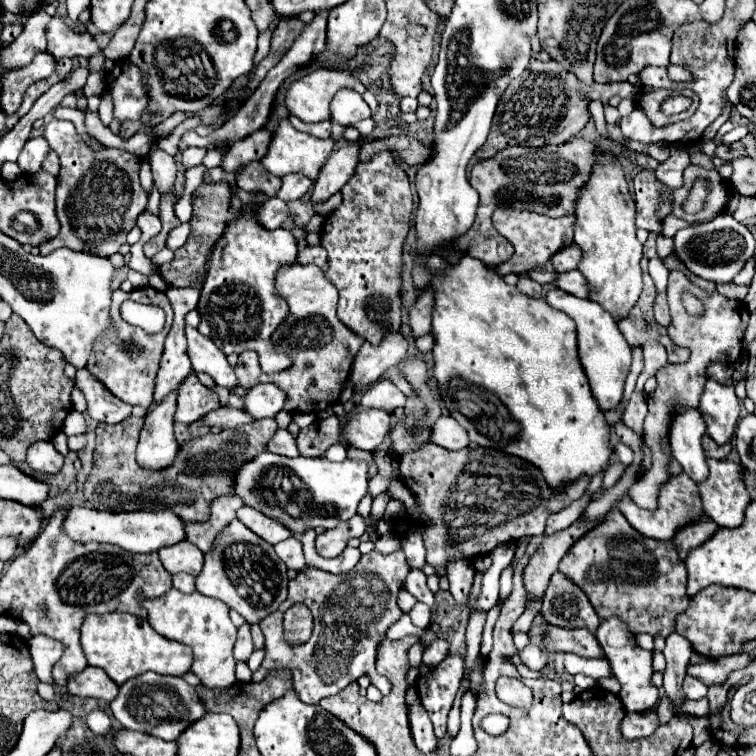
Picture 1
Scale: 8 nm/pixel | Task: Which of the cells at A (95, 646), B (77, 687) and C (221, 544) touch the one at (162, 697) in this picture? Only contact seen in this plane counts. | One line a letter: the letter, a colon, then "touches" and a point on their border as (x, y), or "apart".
A: touches (151, 671)
B: touches (116, 695)
C: apart

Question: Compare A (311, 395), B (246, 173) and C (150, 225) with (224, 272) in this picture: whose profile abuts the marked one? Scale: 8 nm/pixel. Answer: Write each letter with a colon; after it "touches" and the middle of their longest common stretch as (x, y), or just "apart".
A: touches (278, 326)
B: touches (261, 192)
C: apart

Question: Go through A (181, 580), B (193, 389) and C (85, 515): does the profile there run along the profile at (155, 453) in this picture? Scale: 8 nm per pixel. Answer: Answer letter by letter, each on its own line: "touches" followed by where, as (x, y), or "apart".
A: apart
B: touches (176, 405)
C: apart

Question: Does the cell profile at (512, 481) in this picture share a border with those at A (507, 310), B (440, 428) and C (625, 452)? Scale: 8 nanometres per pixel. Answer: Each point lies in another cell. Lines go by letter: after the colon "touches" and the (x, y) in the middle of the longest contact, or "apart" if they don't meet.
A: touches (533, 465)
B: touches (449, 449)
C: apart

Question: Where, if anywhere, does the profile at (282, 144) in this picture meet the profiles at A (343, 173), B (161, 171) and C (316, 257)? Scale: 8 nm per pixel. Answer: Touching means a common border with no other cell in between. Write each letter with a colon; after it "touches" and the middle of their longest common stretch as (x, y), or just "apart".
A: touches (323, 166)
B: apart
C: apart

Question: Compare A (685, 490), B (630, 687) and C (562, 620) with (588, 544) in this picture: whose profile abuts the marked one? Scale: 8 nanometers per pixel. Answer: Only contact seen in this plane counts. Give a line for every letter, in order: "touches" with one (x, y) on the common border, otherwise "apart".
A: touches (636, 529)
B: touches (620, 620)
C: touches (581, 591)

